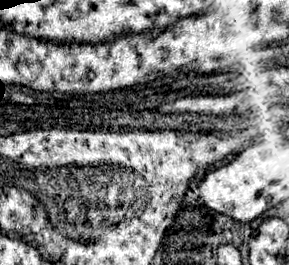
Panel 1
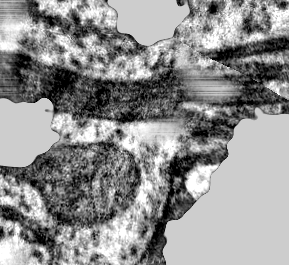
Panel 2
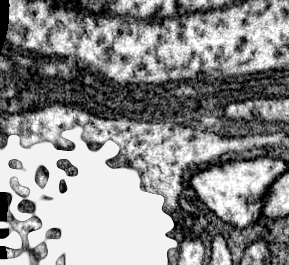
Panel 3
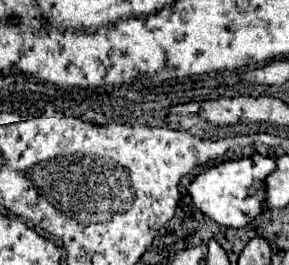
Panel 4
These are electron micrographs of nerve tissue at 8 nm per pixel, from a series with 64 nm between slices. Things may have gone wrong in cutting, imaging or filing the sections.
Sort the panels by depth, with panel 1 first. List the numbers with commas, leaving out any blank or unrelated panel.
1, 2, 4, 3

